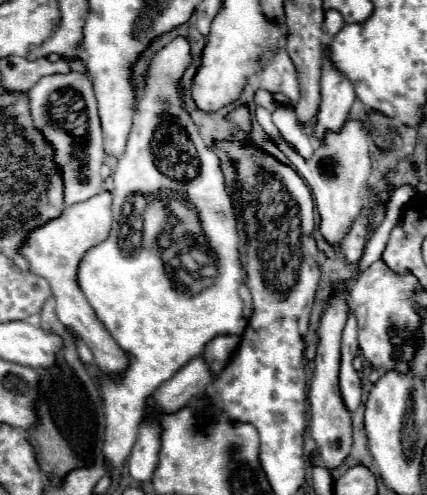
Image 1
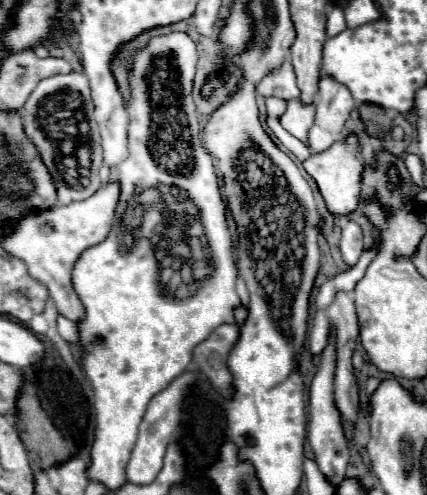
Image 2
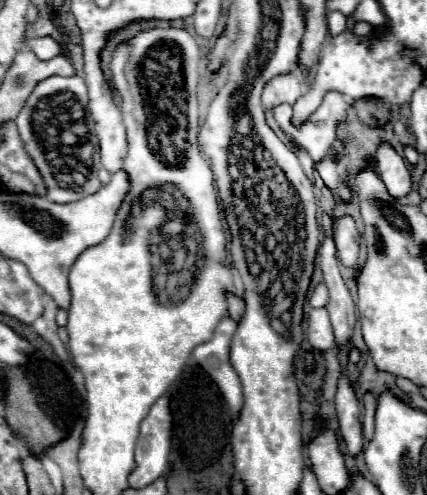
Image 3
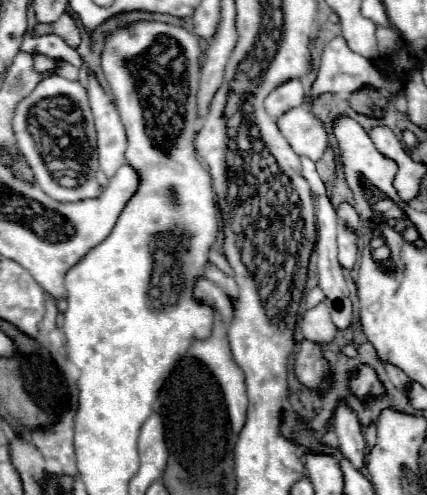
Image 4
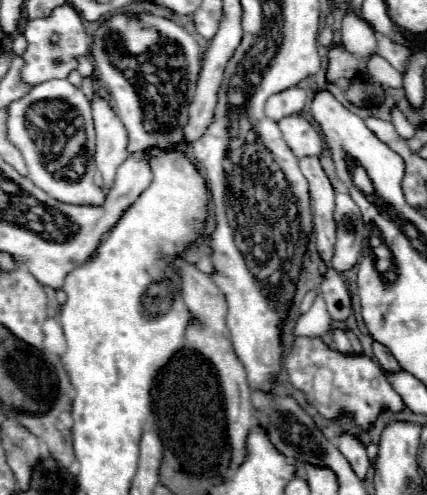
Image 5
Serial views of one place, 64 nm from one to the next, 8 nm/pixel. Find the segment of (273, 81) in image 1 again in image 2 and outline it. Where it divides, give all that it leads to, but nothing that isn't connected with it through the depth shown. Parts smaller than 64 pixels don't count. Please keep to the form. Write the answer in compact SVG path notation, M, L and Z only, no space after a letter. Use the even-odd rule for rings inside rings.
M284 60L284 64L280 64L280 68L266 74L256 90L264 98L266 96L276 96L282 100L298 98L300 90L296 86L296 76L294 76L294 68L292 68L290 60Z

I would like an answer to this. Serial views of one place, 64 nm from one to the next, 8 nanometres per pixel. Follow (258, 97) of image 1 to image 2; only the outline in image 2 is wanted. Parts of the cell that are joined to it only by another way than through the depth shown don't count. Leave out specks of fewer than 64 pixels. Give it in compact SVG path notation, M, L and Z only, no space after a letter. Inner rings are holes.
M270 96L270 98L266 100L266 110L268 110L270 116L278 118L278 116L286 110L286 102L284 102L284 100L276 100L274 96Z

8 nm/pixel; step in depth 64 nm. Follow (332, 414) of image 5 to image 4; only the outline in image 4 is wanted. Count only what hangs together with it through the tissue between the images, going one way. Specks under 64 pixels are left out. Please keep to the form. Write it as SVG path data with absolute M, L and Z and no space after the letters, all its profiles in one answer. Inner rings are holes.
M304 340L304 344L298 346L294 372L296 372L298 380L302 384L310 386L310 388L316 388L316 386L324 384L324 380L328 376L328 364L322 358L320 344L314 344L314 342ZM360 366L356 376L350 380L350 388L354 394L358 396L366 396L366 394L380 394L382 386L374 374L374 370L370 366Z

